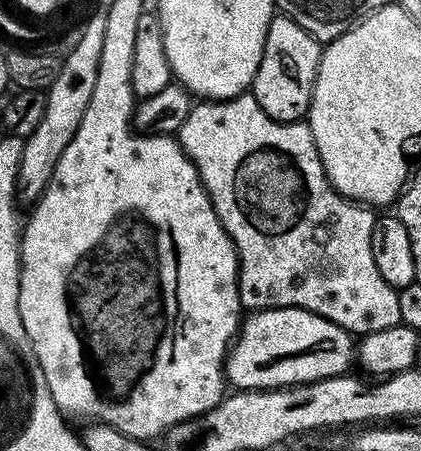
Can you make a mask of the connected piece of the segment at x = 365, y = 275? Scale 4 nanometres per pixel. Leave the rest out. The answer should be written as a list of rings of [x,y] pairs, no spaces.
[[[247,91],[236,97],[229,97],[227,101],[215,101],[202,99],[194,106],[194,110],[184,119],[184,127],[176,134],[176,140],[182,150],[188,155],[190,162],[196,167],[196,171],[202,180],[202,186],[210,196],[212,207],[224,227],[224,231],[232,239],[234,249],[238,253],[238,290],[240,291],[240,303],[243,310],[257,311],[260,309],[307,309],[313,313],[319,313],[324,319],[344,327],[351,335],[365,335],[384,331],[384,327],[396,327],[402,324],[400,319],[400,299],[398,290],[393,289],[380,275],[376,267],[376,259],[372,259],[372,231],[376,220],[373,208],[367,207],[357,201],[350,201],[336,192],[332,182],[326,178],[326,172],[322,166],[322,160],[318,154],[318,148],[314,142],[314,136],[309,124],[301,121],[277,121],[268,116],[264,107],[256,103],[253,92]]]

